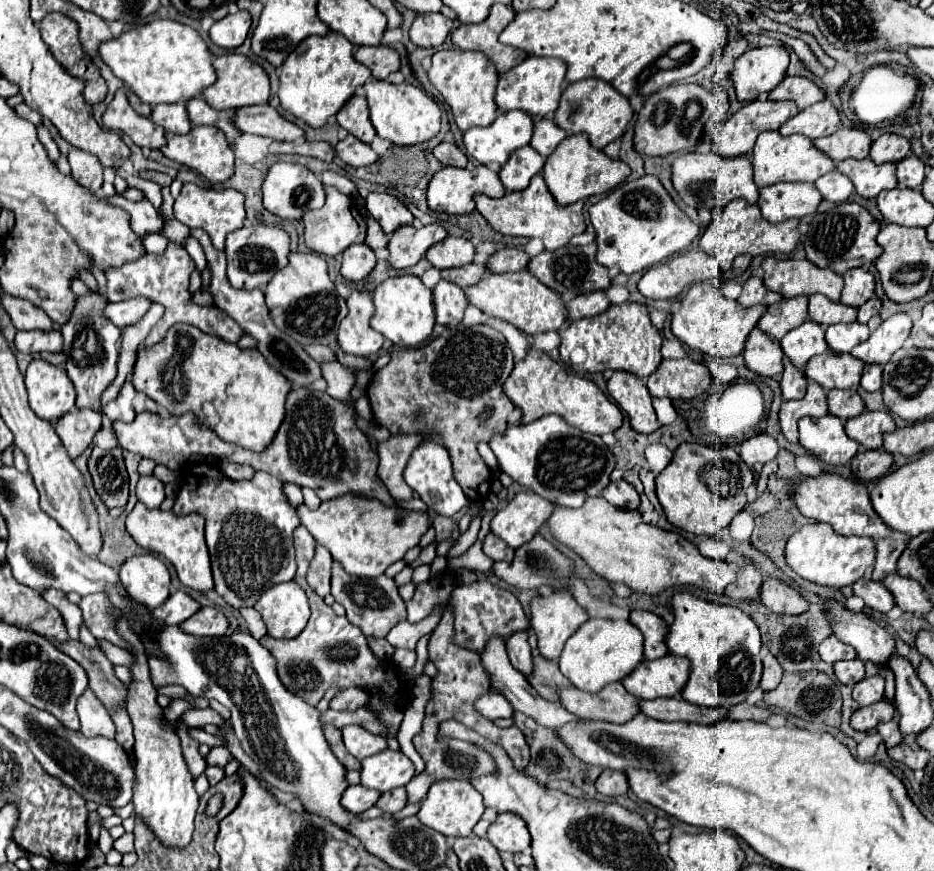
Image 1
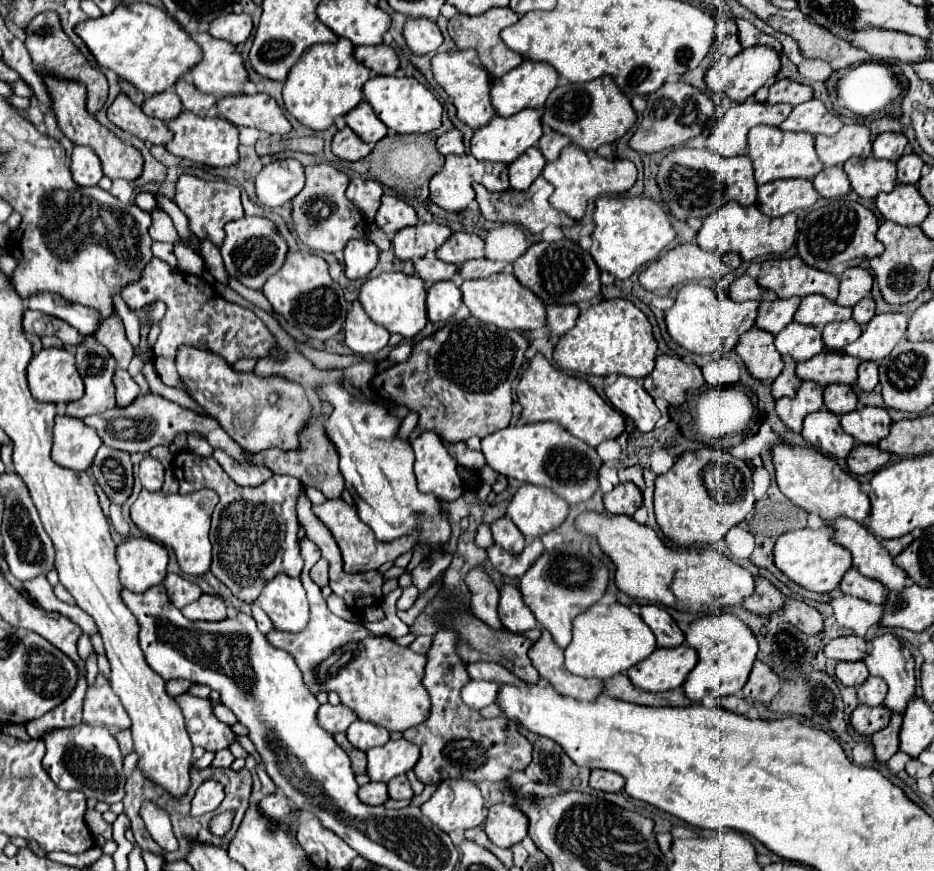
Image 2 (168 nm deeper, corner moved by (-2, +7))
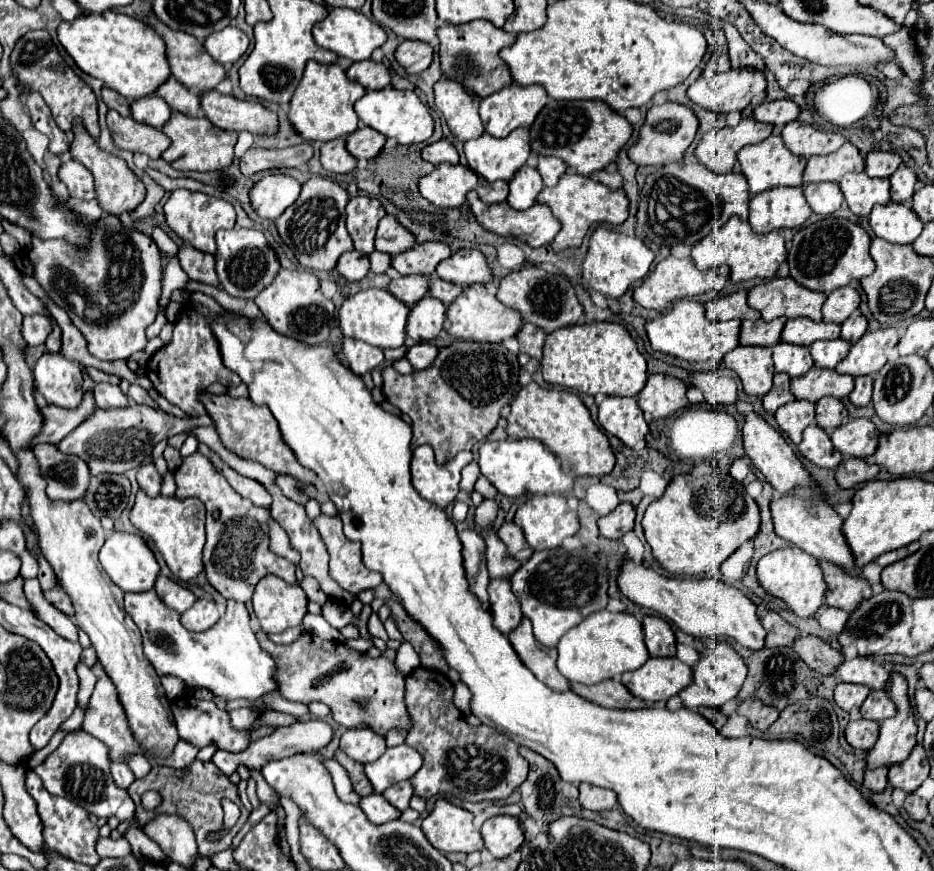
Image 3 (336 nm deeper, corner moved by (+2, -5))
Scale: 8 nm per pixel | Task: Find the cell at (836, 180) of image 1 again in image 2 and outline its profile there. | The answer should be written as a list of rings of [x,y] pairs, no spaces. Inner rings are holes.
[[[833,166],[833,168],[823,168],[823,172],[819,172],[813,178],[813,186],[815,190],[825,196],[825,198],[835,198],[835,196],[845,196],[851,190],[849,178],[845,176],[843,166]]]

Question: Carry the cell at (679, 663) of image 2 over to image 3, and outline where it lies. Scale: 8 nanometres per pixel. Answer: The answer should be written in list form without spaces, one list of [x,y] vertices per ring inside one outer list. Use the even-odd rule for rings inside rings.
[[[649,658],[641,668],[625,672],[621,682],[645,702],[667,702],[691,682],[691,668],[679,658]]]

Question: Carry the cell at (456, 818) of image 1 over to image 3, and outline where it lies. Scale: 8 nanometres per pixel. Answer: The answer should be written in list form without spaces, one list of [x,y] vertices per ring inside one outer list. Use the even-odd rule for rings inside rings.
[[[443,798],[435,802],[433,812],[423,820],[421,828],[439,852],[471,854],[485,848],[479,830],[473,826],[473,814]]]

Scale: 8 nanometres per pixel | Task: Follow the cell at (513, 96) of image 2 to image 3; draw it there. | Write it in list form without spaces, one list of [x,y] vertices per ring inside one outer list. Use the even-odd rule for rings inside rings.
[[[511,84],[481,100],[479,116],[485,132],[495,138],[505,138],[515,128],[529,126],[537,112],[547,104],[549,96],[541,86]]]

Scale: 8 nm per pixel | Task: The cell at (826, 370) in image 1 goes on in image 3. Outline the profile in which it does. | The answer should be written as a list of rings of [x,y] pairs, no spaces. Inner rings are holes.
[[[813,366],[805,376],[791,380],[791,394],[799,400],[817,402],[823,396],[847,398],[853,390],[853,376],[837,374],[835,370],[821,370]]]

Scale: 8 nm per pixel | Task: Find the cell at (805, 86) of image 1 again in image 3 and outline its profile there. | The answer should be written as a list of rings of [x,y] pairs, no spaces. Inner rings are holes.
[[[775,100],[775,102],[763,102],[753,110],[753,118],[757,122],[773,124],[773,126],[783,126],[799,116],[799,106],[791,100]]]

